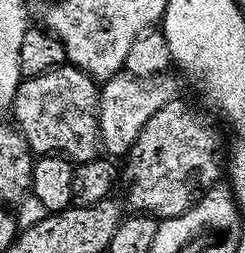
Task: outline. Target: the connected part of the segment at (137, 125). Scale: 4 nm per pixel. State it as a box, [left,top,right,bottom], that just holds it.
[96,70,177,157]

